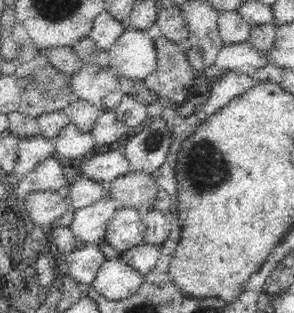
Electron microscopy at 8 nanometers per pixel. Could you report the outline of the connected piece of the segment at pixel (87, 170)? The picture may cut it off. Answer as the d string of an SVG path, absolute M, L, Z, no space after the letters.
M117 150L92 156L89 161L85 161L80 166L78 172L81 172L81 175L97 182L110 183L110 181L131 172L129 160L121 151Z

